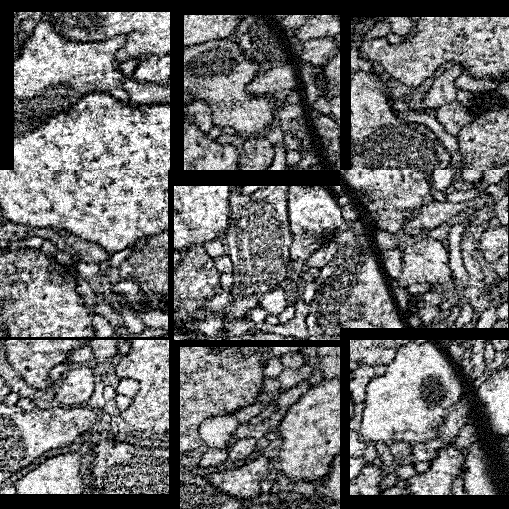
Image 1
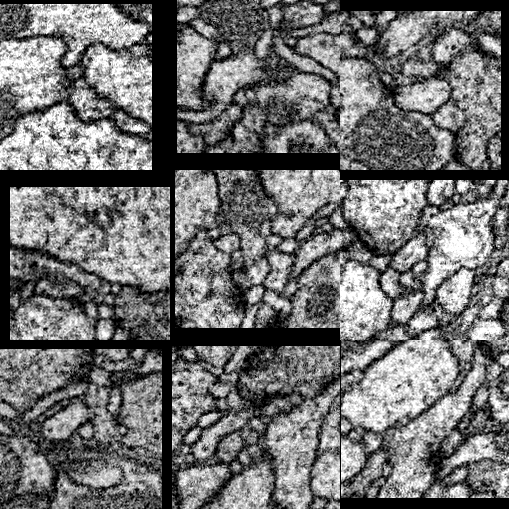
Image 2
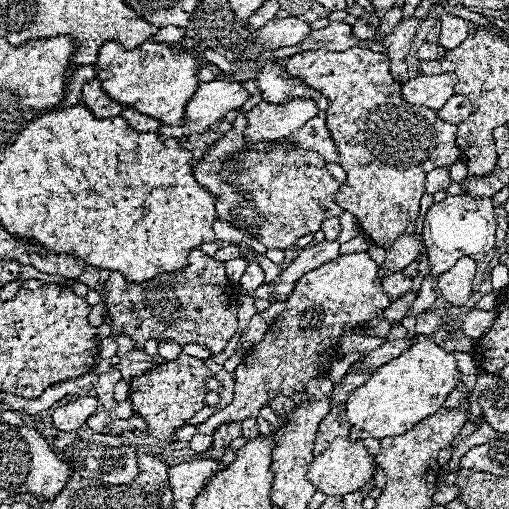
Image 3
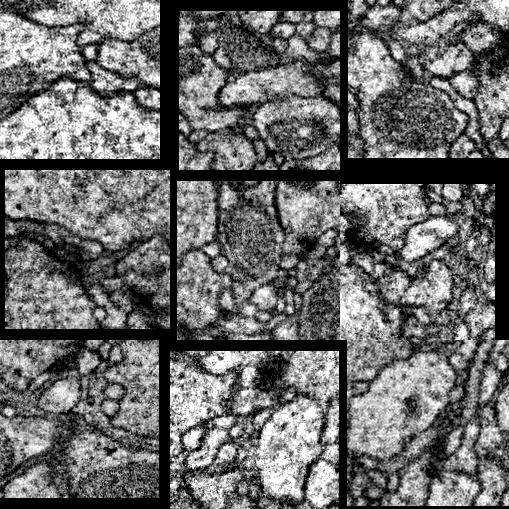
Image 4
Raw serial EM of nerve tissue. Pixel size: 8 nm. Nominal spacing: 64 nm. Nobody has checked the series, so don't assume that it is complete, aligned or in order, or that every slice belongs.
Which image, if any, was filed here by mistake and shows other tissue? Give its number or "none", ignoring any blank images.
none

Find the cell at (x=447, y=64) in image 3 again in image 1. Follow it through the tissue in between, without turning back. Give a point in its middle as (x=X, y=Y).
(x=500, y=134)

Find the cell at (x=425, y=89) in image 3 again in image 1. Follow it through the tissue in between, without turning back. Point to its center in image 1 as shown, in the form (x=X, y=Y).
(x=443, y=91)

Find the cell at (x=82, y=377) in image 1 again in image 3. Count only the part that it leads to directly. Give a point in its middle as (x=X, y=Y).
(x=71, y=418)

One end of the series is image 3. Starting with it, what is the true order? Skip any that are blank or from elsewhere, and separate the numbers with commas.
3, 2, 4, 1

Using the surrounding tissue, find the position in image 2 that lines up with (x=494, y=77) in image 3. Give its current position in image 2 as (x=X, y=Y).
(x=485, y=87)

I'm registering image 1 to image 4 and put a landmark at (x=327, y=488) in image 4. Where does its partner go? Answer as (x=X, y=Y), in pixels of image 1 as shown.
(x=355, y=455)

